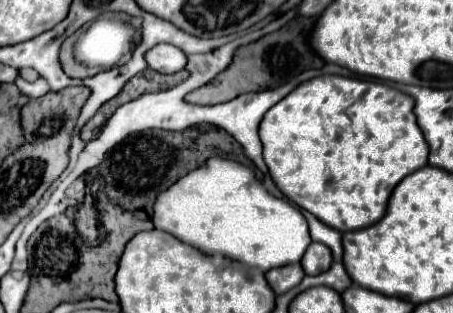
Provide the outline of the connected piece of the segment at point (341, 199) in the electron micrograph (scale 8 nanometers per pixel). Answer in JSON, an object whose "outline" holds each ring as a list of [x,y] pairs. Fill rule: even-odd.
{"outline":[[[318,76],[302,82],[260,122],[264,162],[276,186],[300,208],[312,212],[324,224],[348,232],[376,224],[384,212],[394,186],[420,166],[428,164],[428,144],[412,112],[414,100],[386,84],[344,76]]]}

